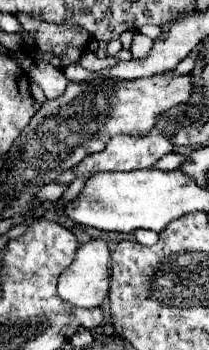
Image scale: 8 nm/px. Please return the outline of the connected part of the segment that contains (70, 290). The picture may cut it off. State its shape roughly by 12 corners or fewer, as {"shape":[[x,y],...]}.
{"shape":[[97,238],[77,250],[57,294],[77,308],[103,304],[110,251]]}

